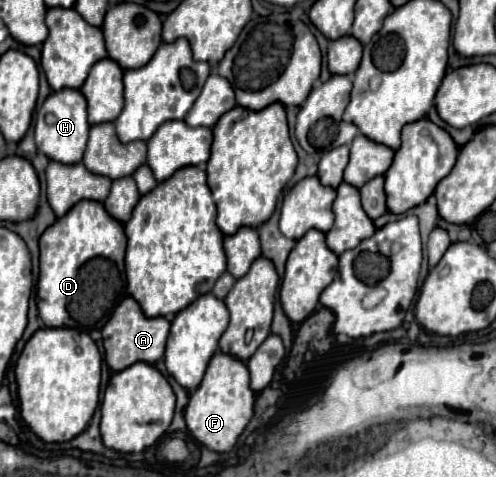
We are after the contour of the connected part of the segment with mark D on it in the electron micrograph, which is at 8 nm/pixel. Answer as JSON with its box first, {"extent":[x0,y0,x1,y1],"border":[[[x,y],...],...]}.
{"extent":[38,200,126,332],"border":[[[80,200],[66,216],[56,220],[40,238],[38,314],[46,328],[72,328],[90,332],[98,328],[122,298],[126,234],[102,204]]]}

